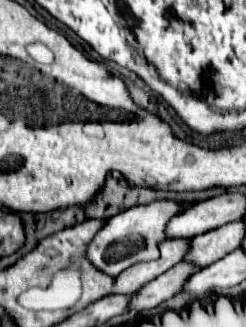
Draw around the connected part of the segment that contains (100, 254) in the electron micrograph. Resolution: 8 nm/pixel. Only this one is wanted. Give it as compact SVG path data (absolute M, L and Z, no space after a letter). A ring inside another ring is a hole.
M153 201L149 205L137 205L137 207L131 207L127 211L121 211L117 215L109 217L105 221L103 229L99 229L95 239L87 245L87 251L85 251L87 261L95 269L115 277L139 261L159 259L157 243L163 241L163 223L167 219L171 219L171 215L175 215L175 211L181 211L181 209L183 209L183 205L179 205L179 203Z

